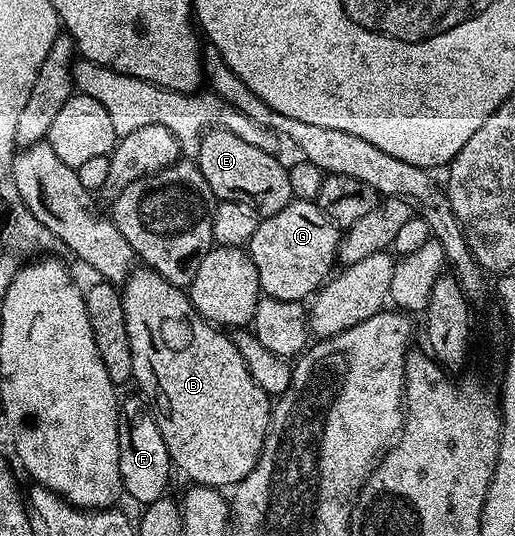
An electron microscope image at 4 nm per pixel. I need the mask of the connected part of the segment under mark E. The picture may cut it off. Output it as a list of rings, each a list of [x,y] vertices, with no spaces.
[[[212,129],[201,137],[195,161],[218,200],[242,202],[255,208],[258,215],[268,216],[294,201],[286,163],[281,163],[279,159],[277,154],[263,152],[263,148],[247,144],[231,132]]]

